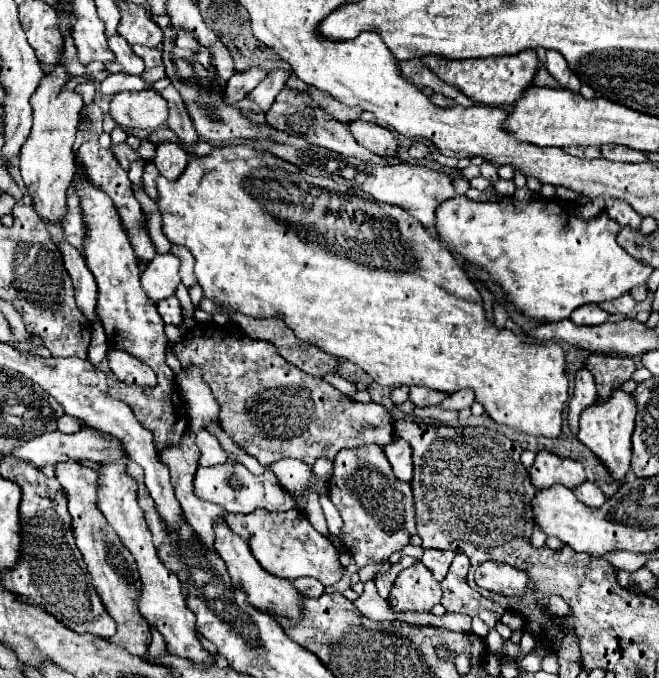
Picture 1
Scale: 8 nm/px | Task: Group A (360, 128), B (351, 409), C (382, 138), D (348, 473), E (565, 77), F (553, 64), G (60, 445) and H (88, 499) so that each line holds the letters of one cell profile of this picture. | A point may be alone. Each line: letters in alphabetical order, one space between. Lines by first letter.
A C
B
D
E F
G
H

